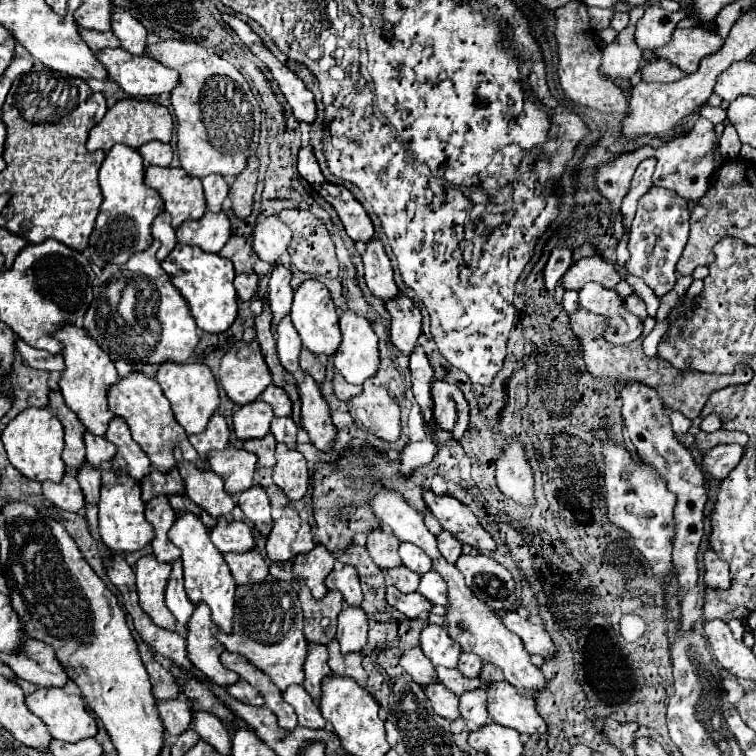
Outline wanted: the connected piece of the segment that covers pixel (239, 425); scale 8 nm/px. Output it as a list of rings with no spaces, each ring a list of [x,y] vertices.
[[[263,399],[247,403],[233,413],[233,431],[237,439],[257,439],[269,433],[269,425],[273,421],[273,409]]]

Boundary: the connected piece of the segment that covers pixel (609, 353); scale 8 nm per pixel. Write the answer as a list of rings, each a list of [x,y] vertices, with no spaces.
[[[581,305],[577,307],[577,311],[573,311],[569,315],[569,325],[575,331],[575,335],[581,341],[581,351],[583,351],[583,359],[587,365],[587,371],[593,377],[599,377],[603,381],[641,381],[649,387],[655,387],[659,391],[659,397],[663,399],[663,403],[669,409],[677,409],[681,411],[685,417],[695,419],[701,409],[705,407],[707,399],[711,397],[711,393],[723,389],[723,387],[731,387],[731,385],[739,385],[739,383],[749,383],[753,379],[753,371],[747,365],[737,365],[735,373],[731,375],[717,375],[717,373],[699,373],[699,371],[679,371],[675,369],[669,361],[661,359],[661,357],[647,357],[641,347],[641,341],[644,338],[641,336],[635,341],[635,345],[609,345],[603,339],[603,331],[605,331],[605,319],[589,313],[587,309],[583,309]]]

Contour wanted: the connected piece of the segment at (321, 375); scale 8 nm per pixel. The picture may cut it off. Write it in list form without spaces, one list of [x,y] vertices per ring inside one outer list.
[[[303,349],[301,351],[301,371],[311,375],[317,383],[323,383],[323,379],[325,379],[325,359],[315,357],[313,353]]]

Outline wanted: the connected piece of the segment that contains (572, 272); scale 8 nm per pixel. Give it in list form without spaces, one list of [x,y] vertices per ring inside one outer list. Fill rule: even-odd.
[[[599,255],[579,259],[563,275],[565,289],[573,289],[573,291],[579,291],[589,281],[595,281],[595,283],[607,287],[607,289],[613,289],[621,281],[621,275],[609,261],[601,259]]]

